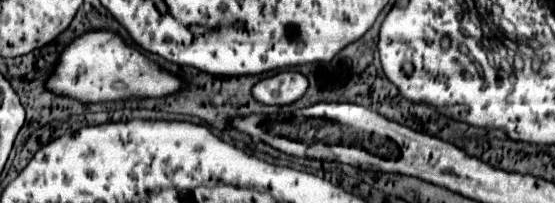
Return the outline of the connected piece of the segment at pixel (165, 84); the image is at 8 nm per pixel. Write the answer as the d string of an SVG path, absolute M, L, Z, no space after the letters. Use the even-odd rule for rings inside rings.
M88 31L76 37L66 47L56 71L48 79L48 89L60 95L70 95L82 103L120 101L128 97L164 97L182 87L178 77L160 69L136 49L126 47L122 37L110 31Z

